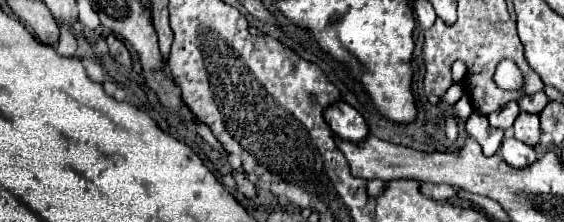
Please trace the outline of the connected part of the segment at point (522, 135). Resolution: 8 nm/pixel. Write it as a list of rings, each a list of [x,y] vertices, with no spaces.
[[[520,112],[520,116],[516,118],[514,122],[514,136],[528,144],[528,146],[534,146],[540,138],[540,126],[538,126],[538,114],[526,114],[526,112]]]

